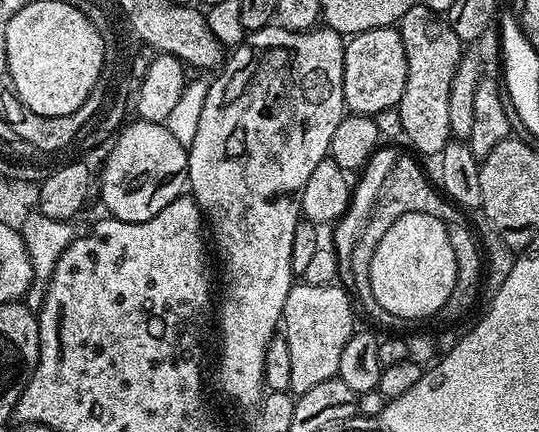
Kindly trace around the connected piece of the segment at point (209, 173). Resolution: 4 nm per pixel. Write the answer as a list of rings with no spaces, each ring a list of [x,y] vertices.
[[[270,24],[262,30],[246,33],[220,67],[221,75],[209,82],[207,100],[203,100],[203,112],[199,115],[199,128],[192,146],[188,147],[187,186],[191,197],[201,207],[211,231],[212,245],[213,242],[217,245],[217,258],[225,277],[217,382],[222,392],[241,406],[256,407],[263,397],[262,358],[267,354],[266,344],[282,325],[287,292],[295,284],[291,240],[295,240],[299,206],[296,201],[269,201],[280,194],[300,192],[307,184],[307,176],[315,172],[315,164],[328,155],[331,136],[335,136],[335,128],[339,128],[347,113],[343,96],[345,44],[342,35],[328,28],[288,30],[280,24]]]

